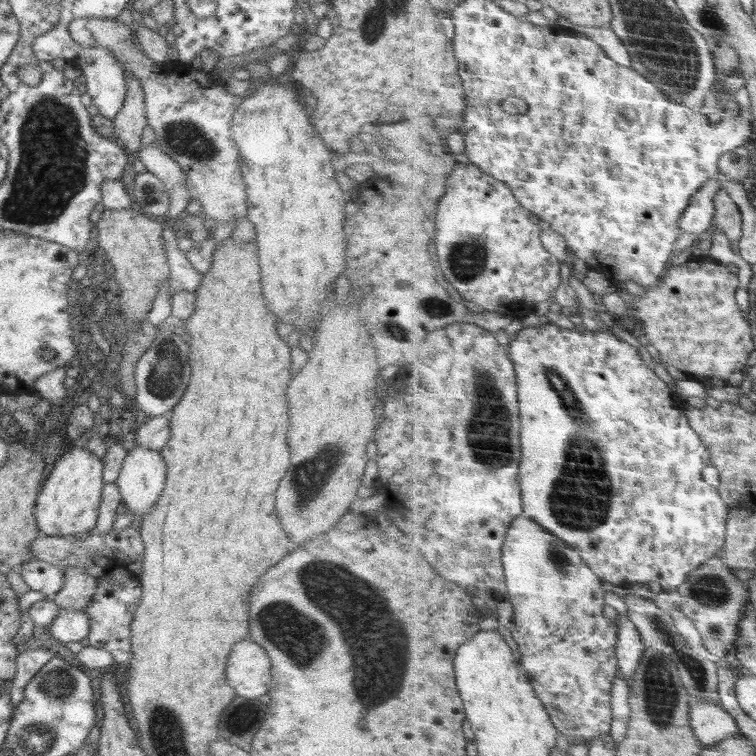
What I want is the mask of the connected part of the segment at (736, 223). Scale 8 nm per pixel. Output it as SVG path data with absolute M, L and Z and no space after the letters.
M724 188L714 197L716 203L716 216L713 230L721 230L730 242L741 241L744 236L743 212L732 195Z

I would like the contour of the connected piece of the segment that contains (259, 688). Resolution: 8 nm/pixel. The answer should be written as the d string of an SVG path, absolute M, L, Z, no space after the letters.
M252 640L236 642L228 656L226 678L238 696L248 700L264 696L272 680L268 654Z

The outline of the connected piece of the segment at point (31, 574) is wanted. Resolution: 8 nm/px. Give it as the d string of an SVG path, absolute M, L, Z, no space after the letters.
M34 559L20 565L18 571L32 590L37 590L48 596L46 600L51 600L51 596L54 596L54 593L62 588L63 570L45 560Z

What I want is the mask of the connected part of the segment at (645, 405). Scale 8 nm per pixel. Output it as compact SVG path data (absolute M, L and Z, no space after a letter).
M552 322L547 325L541 325L537 327L525 328L516 338L512 338L508 346L509 354L515 362L516 371L518 372L519 380L519 402L521 405L521 442L523 447L523 457L521 460L521 480L523 482L523 497L524 497L524 508L525 515L534 519L536 522L545 526L552 534L556 534L557 537L563 538L570 546L575 546L576 550L580 551L580 554L584 557L584 560L605 580L613 585L619 586L632 586L638 584L638 582L659 582L665 591L675 591L678 590L679 586L682 586L688 577L698 569L699 566L705 565L711 558L714 558L718 554L719 550L724 548L727 541L727 526L730 521L730 506L724 500L723 496L720 496L721 492L718 492L718 488L714 488L704 480L704 468L710 466L710 452L708 451L708 446L702 442L700 434L690 426L688 421L688 416L686 416L686 404L685 402L676 394L675 391L671 389L670 386L662 379L660 376L652 370L644 360L642 360L642 354L638 351L636 346L628 344L624 340L621 340L609 330L594 332L585 330L579 332L575 328L567 329L561 327L558 323Z

